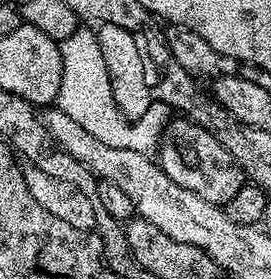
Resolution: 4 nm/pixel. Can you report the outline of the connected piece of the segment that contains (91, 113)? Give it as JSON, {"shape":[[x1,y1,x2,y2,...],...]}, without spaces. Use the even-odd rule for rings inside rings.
{"shape":[[78,27,77,32,61,44,61,57,63,82,59,86,55,104,63,114,67,114,67,118,75,118,75,122,79,122,79,126,83,126,87,134,95,134,95,138,99,138,99,142,107,142,107,146,119,146,127,150,149,150,152,144,154,147,158,143,167,120,165,105,153,102,137,121,129,123,125,120,116,108,115,98,112,97,111,82,99,42,88,29]]}

